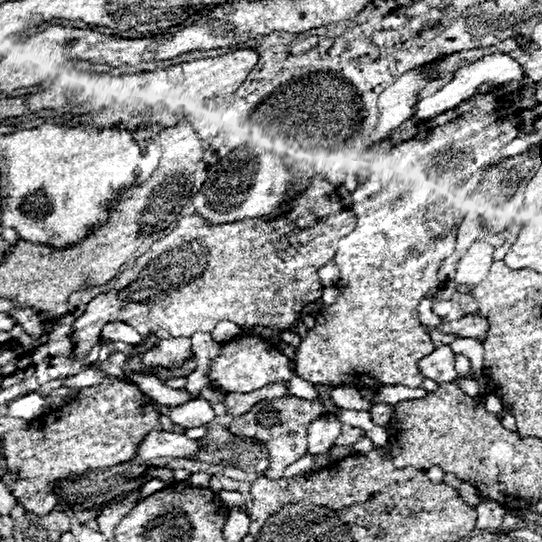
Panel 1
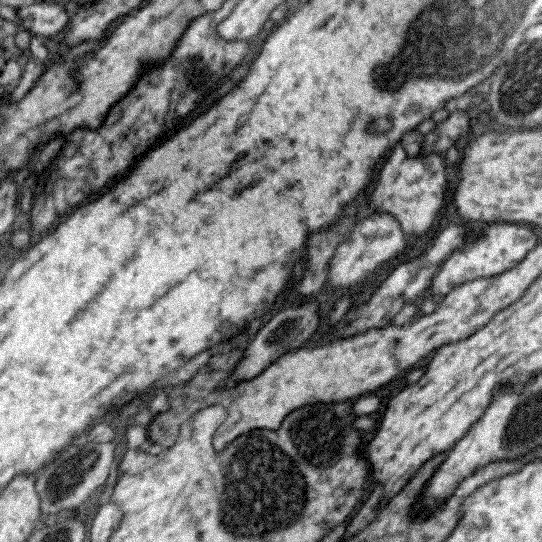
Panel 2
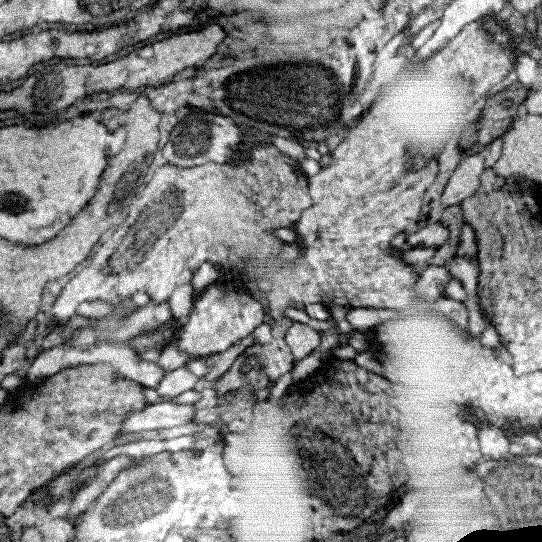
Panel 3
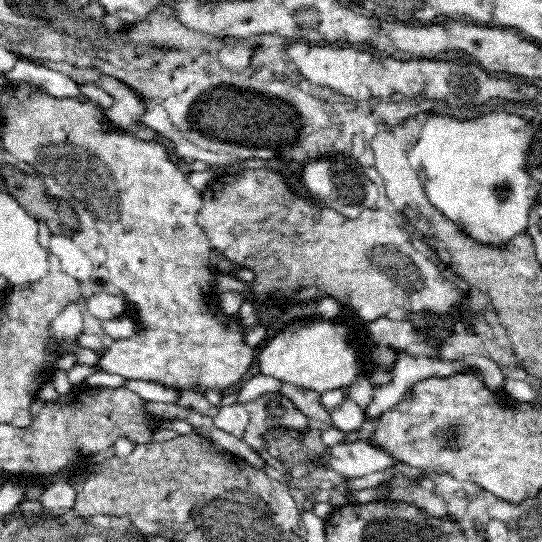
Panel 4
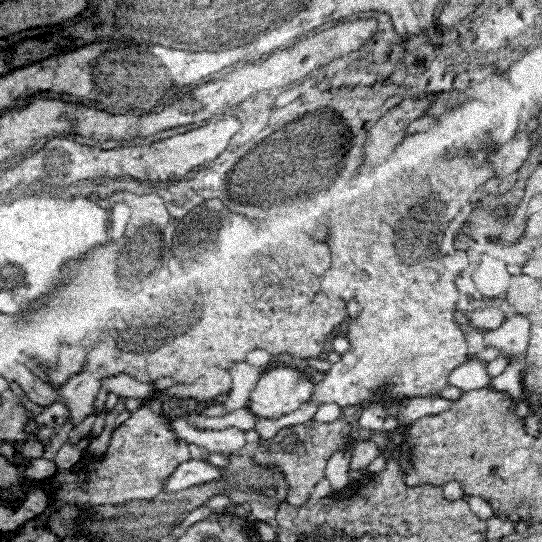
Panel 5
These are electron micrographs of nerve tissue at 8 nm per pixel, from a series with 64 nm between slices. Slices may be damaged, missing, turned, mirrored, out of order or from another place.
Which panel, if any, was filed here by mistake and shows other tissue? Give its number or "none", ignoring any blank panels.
2

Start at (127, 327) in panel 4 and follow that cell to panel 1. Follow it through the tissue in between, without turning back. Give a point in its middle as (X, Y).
(473, 326)

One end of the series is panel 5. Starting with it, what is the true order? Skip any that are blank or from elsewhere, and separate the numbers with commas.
5, 1, 3, 4

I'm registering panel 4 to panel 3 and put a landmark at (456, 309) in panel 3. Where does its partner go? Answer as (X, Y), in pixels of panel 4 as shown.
(79, 370)

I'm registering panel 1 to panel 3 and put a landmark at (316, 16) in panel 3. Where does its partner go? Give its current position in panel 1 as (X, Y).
(329, 28)

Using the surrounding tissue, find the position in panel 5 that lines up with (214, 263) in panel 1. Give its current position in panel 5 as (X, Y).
(209, 306)

